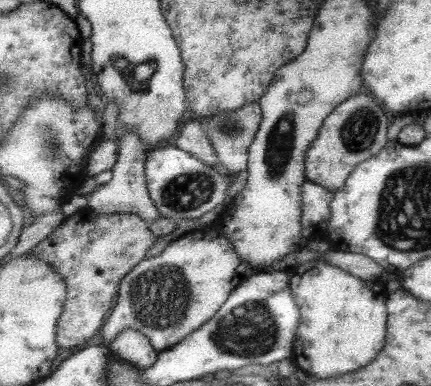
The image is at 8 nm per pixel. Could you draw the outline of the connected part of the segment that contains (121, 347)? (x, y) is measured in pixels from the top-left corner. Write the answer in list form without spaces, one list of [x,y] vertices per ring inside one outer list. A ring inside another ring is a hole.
[[[126,329],[108,345],[111,354],[143,370],[155,363],[157,352],[150,344],[148,337],[134,329]]]

